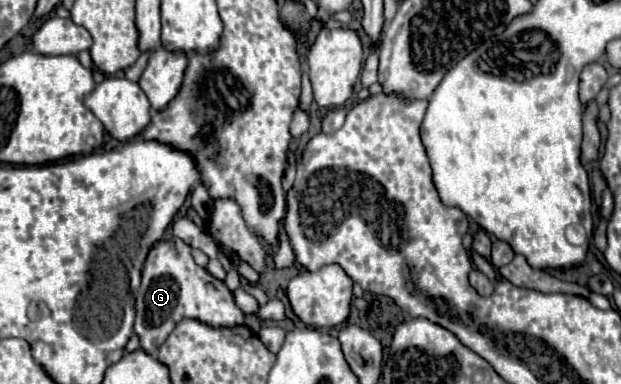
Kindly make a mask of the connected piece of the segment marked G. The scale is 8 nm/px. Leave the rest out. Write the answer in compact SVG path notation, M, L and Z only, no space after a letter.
M158 242L150 250L142 270L142 286L136 296L136 322L134 334L140 338L140 348L146 354L156 354L164 340L170 336L174 326L184 318L196 318L210 326L240 326L246 314L236 306L232 292L222 282L222 290L216 280L204 268L200 268L190 254L190 246L178 242Z

